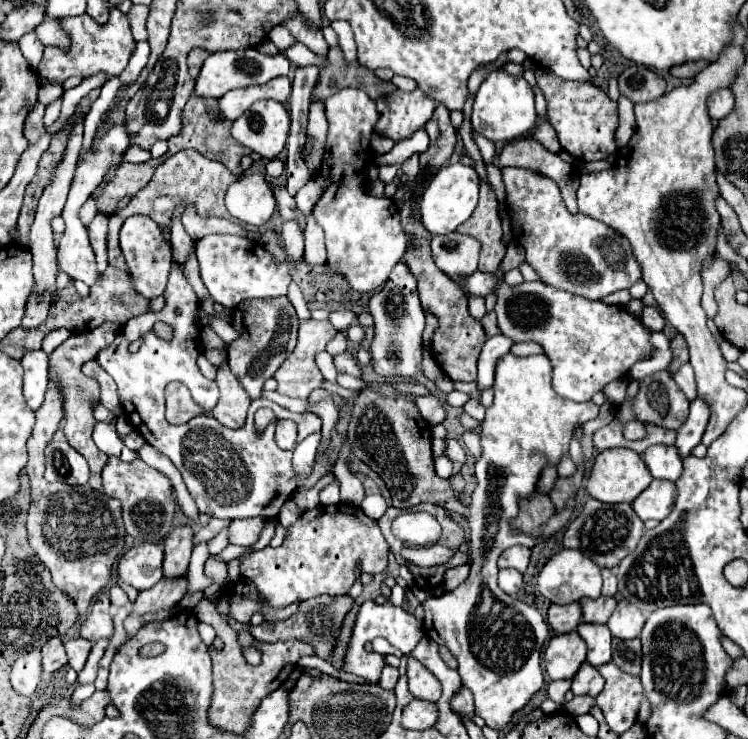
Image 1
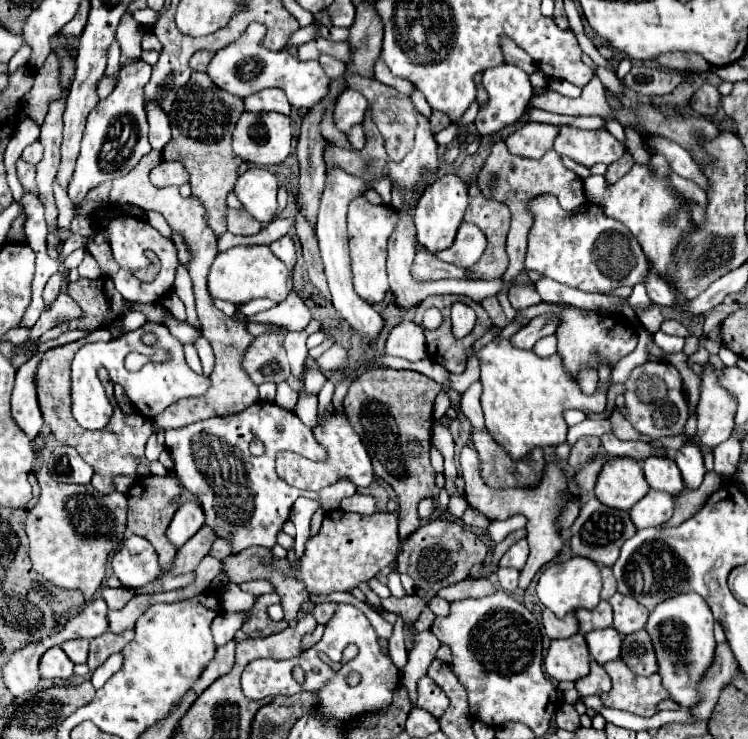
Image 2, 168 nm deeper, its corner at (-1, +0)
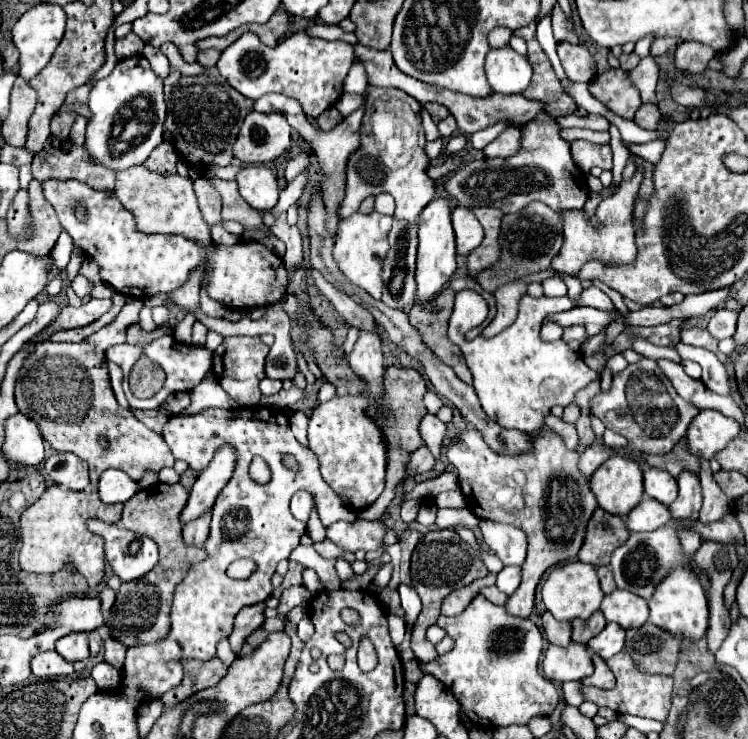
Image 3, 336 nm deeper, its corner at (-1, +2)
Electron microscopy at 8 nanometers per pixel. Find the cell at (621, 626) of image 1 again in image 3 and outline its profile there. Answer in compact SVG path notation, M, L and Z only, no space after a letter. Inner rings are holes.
M616 588L612 594L606 594L600 610L602 610L606 622L616 622L624 630L640 628L648 620L646 600L628 590Z

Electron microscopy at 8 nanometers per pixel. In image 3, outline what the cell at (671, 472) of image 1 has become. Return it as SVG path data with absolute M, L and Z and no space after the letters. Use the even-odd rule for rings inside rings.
M648 468L644 472L644 494L658 500L660 504L670 506L678 496L676 478L666 470Z

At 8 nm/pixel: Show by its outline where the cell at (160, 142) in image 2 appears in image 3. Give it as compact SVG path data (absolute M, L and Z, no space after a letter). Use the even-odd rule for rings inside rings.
M144 46L144 50L142 50L142 56L152 64L152 70L160 76L160 78L164 78L166 74L168 74L168 58L158 50L158 48L154 48L154 46Z

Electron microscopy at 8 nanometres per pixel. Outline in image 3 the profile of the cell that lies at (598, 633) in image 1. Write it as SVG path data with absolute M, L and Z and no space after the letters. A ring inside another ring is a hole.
M606 624L606 628L594 636L590 642L588 642L588 648L592 648L598 656L602 656L604 660L612 658L614 654L622 652L624 648L624 636L626 636L626 630L620 628L620 624Z

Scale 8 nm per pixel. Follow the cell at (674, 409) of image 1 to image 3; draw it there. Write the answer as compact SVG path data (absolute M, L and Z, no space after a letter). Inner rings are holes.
M642 358L618 372L608 392L600 392L590 402L590 414L600 418L606 428L622 434L628 446L644 454L670 452L686 434L686 428L696 418L700 408L678 396L672 382L664 376L654 360Z

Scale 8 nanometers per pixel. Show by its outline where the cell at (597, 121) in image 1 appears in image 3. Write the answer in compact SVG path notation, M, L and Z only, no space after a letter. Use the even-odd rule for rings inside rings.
M574 140L570 142L572 158L578 164L582 172L590 172L592 166L598 166L602 170L612 170L612 150L608 144L592 144L586 140Z

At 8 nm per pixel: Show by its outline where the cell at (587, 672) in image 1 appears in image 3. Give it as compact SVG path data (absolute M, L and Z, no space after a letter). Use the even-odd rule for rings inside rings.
M592 652L592 662L594 662L594 674L584 678L582 684L586 686L596 686L596 688L614 688L614 674L606 666L606 662Z

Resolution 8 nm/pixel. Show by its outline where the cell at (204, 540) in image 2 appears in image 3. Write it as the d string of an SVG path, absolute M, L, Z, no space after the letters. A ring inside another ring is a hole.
M210 510L192 520L192 524L184 526L184 542L202 548L202 544L208 538L208 528L210 528Z

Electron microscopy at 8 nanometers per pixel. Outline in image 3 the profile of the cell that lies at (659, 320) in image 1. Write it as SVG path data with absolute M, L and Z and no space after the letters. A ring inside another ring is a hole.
M684 328L682 330L682 342L690 346L702 346L706 350L718 352L718 340L710 336L708 330L704 328Z

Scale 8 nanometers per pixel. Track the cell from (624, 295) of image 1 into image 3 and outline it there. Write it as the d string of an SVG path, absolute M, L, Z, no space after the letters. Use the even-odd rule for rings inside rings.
M550 278L550 280L544 280L542 282L542 288L544 288L544 294L546 296L566 296L568 288L564 284L562 278Z

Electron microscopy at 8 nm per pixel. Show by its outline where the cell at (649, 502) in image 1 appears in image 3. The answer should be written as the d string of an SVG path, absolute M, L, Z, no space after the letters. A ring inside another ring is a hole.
M644 496L636 508L626 516L626 526L630 532L652 532L670 522L670 512L664 504Z

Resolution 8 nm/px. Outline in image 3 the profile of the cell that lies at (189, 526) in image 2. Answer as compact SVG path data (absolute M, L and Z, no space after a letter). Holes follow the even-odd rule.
M230 444L220 446L210 464L198 474L194 482L190 500L182 512L182 524L198 518L204 510L208 510L216 502L216 496L232 478L234 468L236 468L236 450Z

